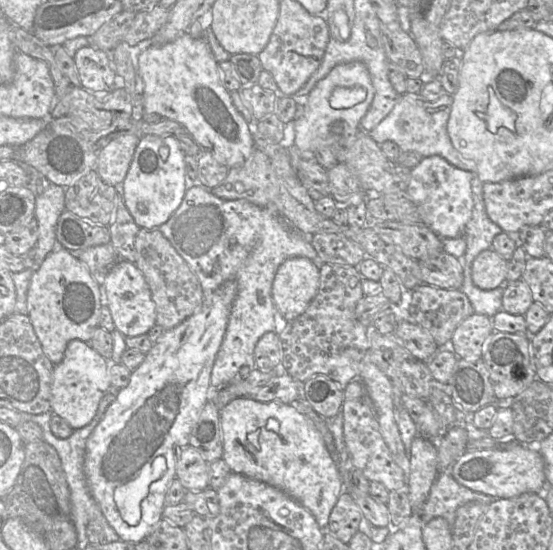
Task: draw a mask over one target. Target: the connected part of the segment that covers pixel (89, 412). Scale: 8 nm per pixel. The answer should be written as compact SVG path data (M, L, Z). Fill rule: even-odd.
M80 340L69 341L63 360L54 365L50 412L63 418L73 430L88 425L95 417L101 399L111 387L109 367L110 362L88 343Z

